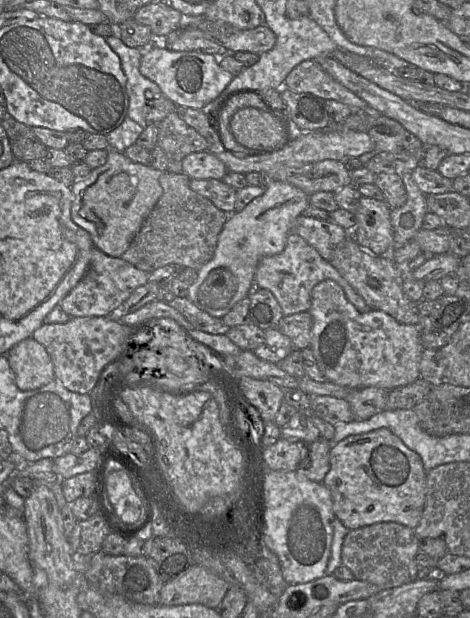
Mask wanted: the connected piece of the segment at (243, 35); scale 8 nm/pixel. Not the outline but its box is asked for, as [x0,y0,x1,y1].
[179,17,276,55]

